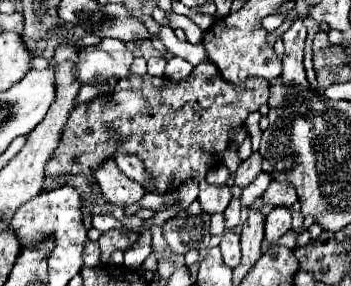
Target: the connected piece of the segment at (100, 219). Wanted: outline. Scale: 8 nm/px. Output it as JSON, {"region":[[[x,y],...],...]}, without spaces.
{"region":[[[94,214],[94,218],[92,218],[92,226],[96,228],[96,230],[100,230],[100,232],[108,232],[108,230],[112,230],[112,228],[118,228],[118,220],[116,218],[112,218],[112,216],[108,216],[108,214]]]}

